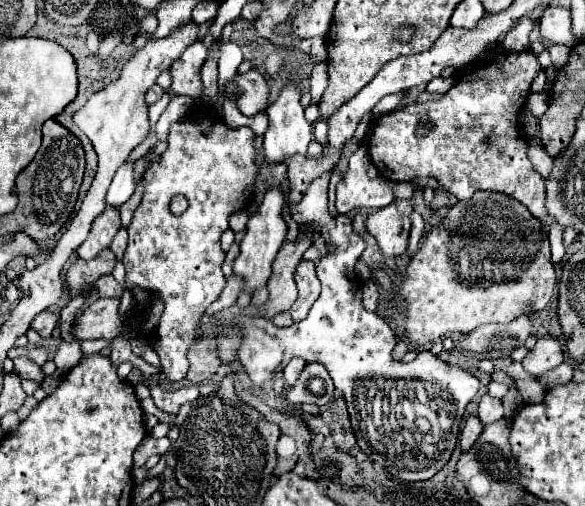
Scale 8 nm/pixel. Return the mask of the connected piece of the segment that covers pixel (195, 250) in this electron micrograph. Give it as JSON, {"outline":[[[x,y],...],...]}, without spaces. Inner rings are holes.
{"outline":[[[192,111],[190,115],[194,117],[184,117],[170,127],[168,149],[158,163],[152,163],[152,167],[144,171],[142,179],[146,181],[146,191],[128,225],[130,239],[122,257],[126,283],[120,285],[112,275],[104,275],[94,285],[100,297],[122,297],[124,287],[144,287],[164,299],[164,311],[156,327],[156,337],[160,339],[156,353],[162,373],[170,381],[182,381],[186,377],[186,351],[198,335],[200,317],[224,289],[220,267],[226,253],[220,247],[220,235],[228,229],[230,213],[248,205],[258,171],[254,163],[252,129],[230,129],[216,119],[214,129],[204,135],[196,125],[196,115],[202,115],[202,111]],[[178,193],[188,197],[184,215],[170,213],[170,199]]]}

